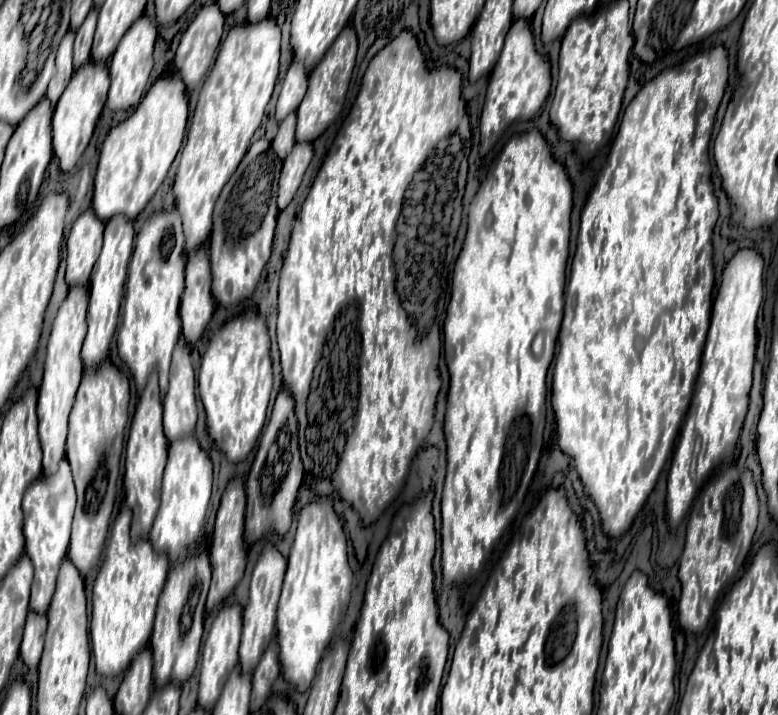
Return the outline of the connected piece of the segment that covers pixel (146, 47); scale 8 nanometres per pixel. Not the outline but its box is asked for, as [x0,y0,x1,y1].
[108,16,158,112]

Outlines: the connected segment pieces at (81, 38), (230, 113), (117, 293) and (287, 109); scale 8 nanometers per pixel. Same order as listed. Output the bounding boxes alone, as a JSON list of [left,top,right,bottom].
[[74,8,98,68],[174,18,280,254],[82,216,134,368],[276,62,308,122]]

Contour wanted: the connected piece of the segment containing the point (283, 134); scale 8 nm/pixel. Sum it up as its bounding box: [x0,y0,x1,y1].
[272,114,296,160]

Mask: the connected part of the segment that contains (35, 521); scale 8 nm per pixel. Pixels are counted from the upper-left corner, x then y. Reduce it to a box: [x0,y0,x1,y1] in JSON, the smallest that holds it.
[24,462,76,614]

